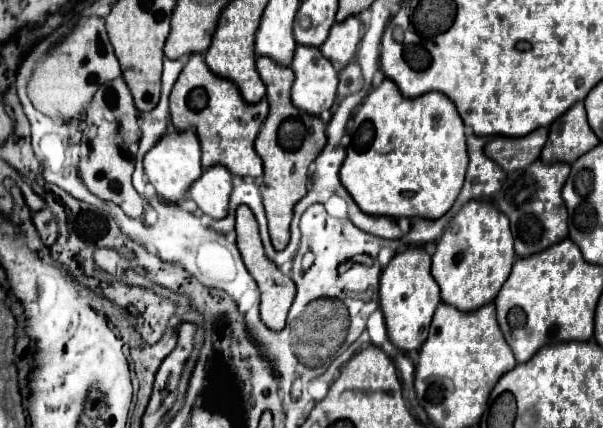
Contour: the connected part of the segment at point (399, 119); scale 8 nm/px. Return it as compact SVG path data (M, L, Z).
M384 78L378 88L370 90L354 116L354 130L350 134L352 140L346 148L340 180L366 214L384 214L392 218L438 218L452 208L464 184L468 168L464 132L464 122L448 96L440 92L426 92L418 98L406 98L390 78Z

